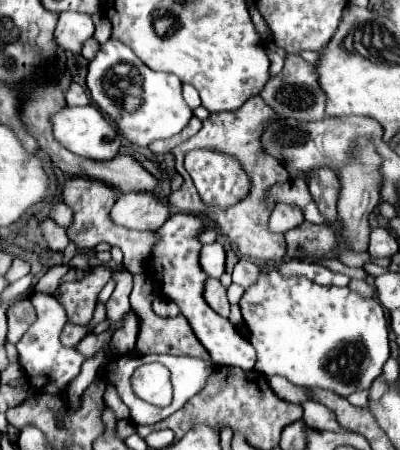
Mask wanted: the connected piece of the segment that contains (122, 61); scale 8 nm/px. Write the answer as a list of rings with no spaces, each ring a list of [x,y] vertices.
[[[109,39],[105,45],[101,45],[97,57],[89,63],[87,87],[91,99],[101,107],[101,111],[109,113],[121,135],[139,147],[147,147],[157,139],[177,135],[193,117],[193,111],[187,107],[181,95],[179,77],[151,71],[127,45],[117,39]]]

